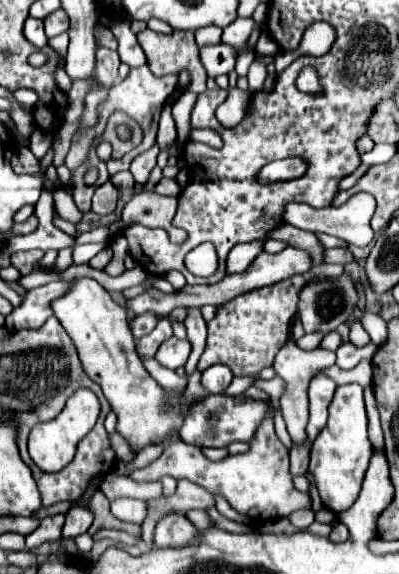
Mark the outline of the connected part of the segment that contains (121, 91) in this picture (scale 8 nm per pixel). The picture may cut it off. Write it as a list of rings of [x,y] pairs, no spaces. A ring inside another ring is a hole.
[[[143,65],[143,67],[135,67],[135,69],[131,69],[129,71],[129,75],[121,81],[121,83],[117,83],[115,87],[111,87],[111,95],[107,97],[107,103],[103,105],[103,115],[101,115],[101,123],[99,123],[99,127],[95,127],[95,131],[91,131],[89,133],[89,137],[85,137],[85,139],[95,139],[95,137],[101,137],[101,133],[105,131],[105,125],[107,125],[107,121],[109,121],[109,117],[111,117],[111,113],[115,113],[115,111],[123,111],[125,115],[129,115],[129,117],[133,117],[139,125],[141,125],[141,129],[143,129],[143,141],[141,141],[141,145],[137,147],[137,149],[133,149],[131,153],[127,153],[125,157],[121,157],[119,161],[111,161],[111,175],[115,175],[115,173],[119,173],[119,171],[127,171],[129,169],[129,163],[139,155],[139,153],[143,153],[143,151],[147,151],[153,143],[155,143],[155,135],[157,135],[157,121],[159,121],[159,113],[161,113],[161,107],[163,107],[163,103],[165,103],[165,99],[175,91],[175,85],[177,85],[177,75],[165,75],[165,77],[155,77],[151,71],[149,71],[149,67],[147,65]]]

